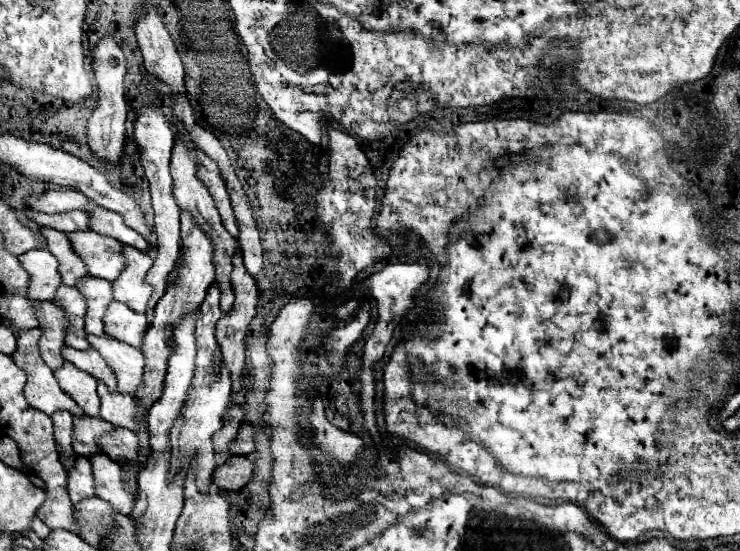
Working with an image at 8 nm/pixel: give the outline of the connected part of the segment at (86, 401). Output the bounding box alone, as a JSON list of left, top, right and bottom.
[54,361,100,417]

